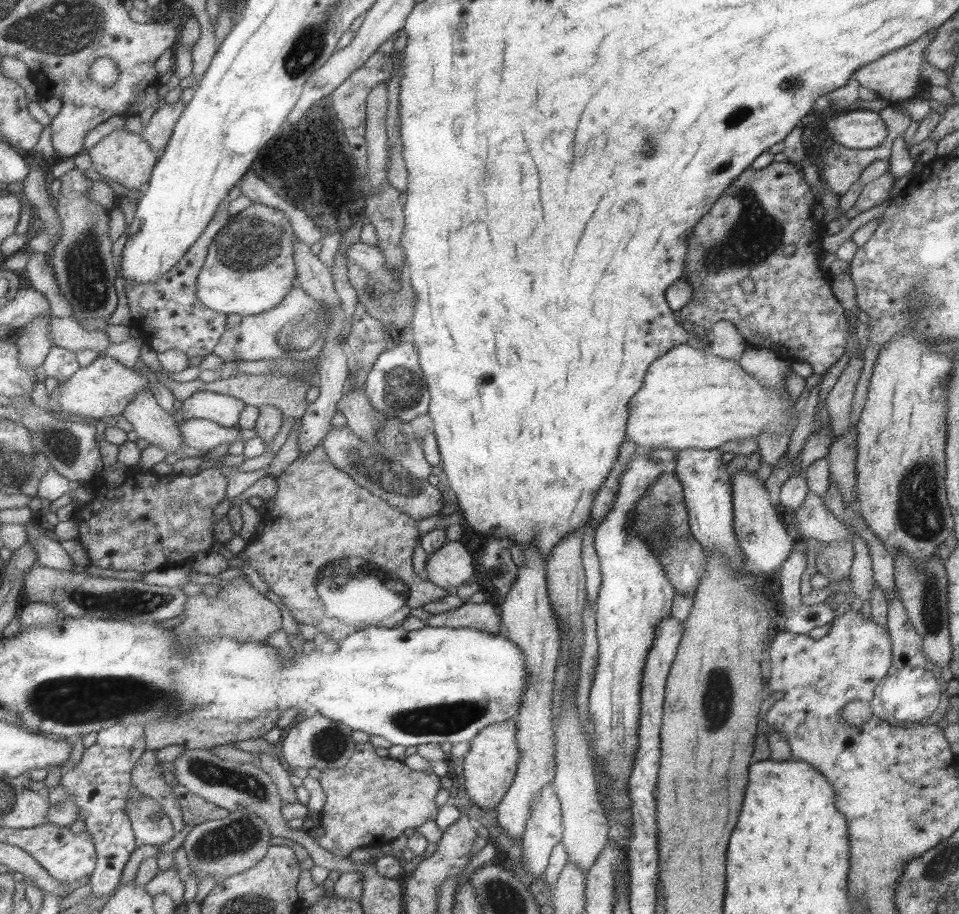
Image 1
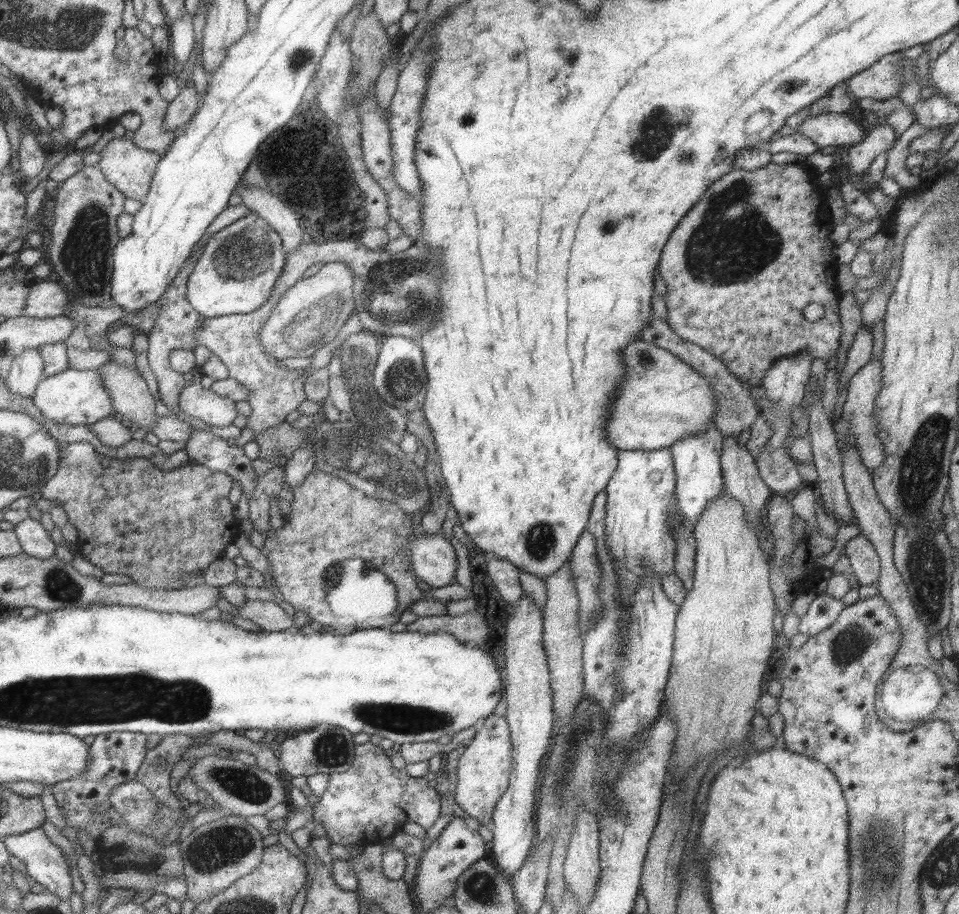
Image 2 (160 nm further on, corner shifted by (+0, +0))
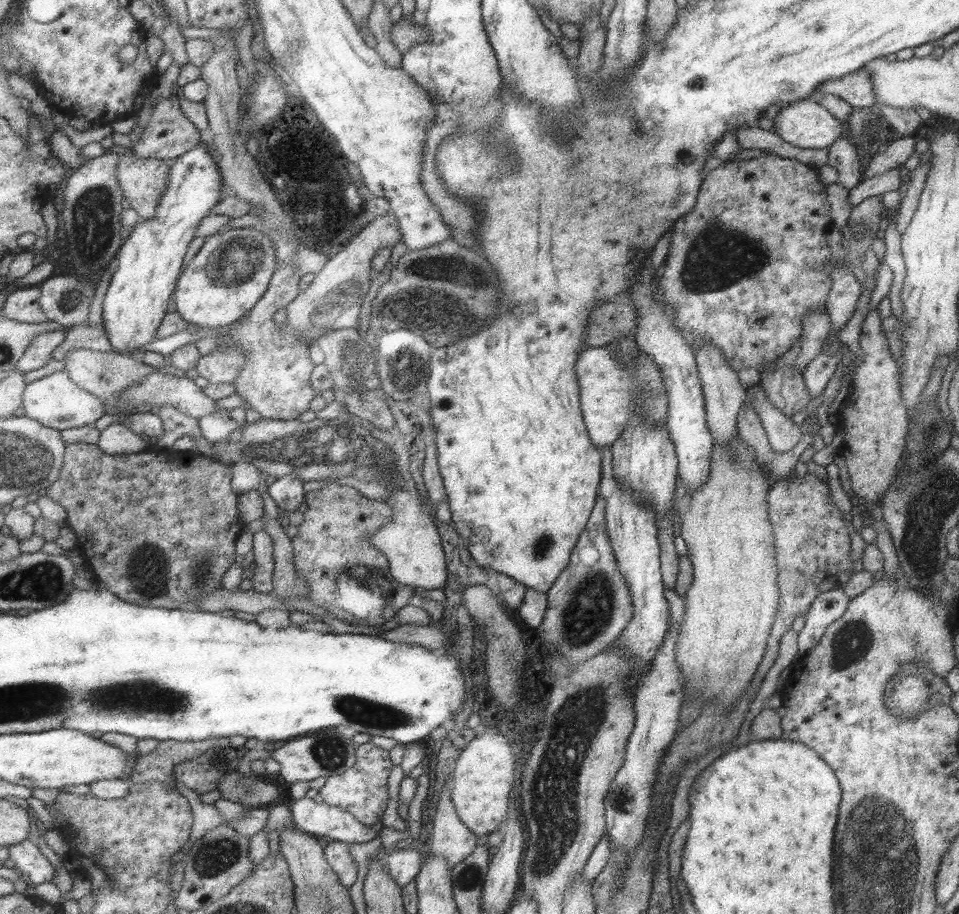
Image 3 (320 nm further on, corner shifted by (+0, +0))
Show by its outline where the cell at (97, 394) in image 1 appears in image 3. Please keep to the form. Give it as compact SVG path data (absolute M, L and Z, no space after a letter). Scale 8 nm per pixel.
M65 370L54 373L30 382L24 392L25 417L35 419L43 425L61 429L79 428L93 423L107 411L103 401L89 394L88 390L75 384Z

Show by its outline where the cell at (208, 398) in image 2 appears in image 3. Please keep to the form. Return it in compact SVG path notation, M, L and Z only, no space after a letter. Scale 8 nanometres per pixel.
M153 371L145 376L139 382L127 387L121 394L120 398L124 398L125 403L129 405L129 409L139 404L149 404L151 408L163 407L163 405L171 406L173 409L185 414L185 416L197 419L209 414L219 414L221 418L229 420L229 412L225 410L215 410L215 400L211 400L203 394L201 388L197 387L193 380L184 377L179 378L168 373Z

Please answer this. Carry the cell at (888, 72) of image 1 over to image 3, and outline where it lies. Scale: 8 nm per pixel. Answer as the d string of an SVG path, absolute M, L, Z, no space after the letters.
M859 70L841 78L826 80L819 86L816 86L815 91L819 92L819 94L838 96L852 107L873 107L875 102L868 74Z

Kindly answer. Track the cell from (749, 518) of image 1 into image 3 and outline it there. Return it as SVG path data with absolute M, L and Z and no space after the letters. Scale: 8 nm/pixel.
M715 346L697 347L694 353L697 376L701 392L703 393L703 407L705 407L705 424L714 442L728 447L730 440L736 437L736 416L745 400L745 389L737 379L737 373L725 360L723 353Z

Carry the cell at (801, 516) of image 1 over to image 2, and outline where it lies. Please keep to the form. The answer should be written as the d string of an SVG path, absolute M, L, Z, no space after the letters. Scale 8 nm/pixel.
M864 535L854 536L844 544L843 548L846 551L849 567L856 576L856 582L860 586L877 584L880 560Z

